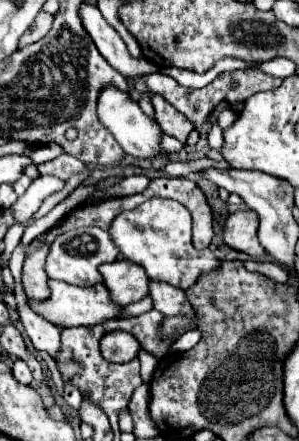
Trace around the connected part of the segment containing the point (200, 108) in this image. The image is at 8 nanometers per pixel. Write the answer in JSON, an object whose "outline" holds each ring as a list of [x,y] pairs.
{"outline":[[[234,70],[234,72],[224,72],[220,74],[212,84],[200,88],[200,90],[190,90],[190,88],[184,88],[180,86],[174,78],[166,76],[162,73],[150,74],[144,78],[144,82],[148,84],[150,92],[158,92],[160,96],[164,96],[176,110],[180,110],[194,126],[202,126],[210,112],[214,110],[214,106],[218,106],[220,102],[226,102],[226,104],[236,104],[236,102],[244,102],[248,96],[256,94],[256,92],[262,92],[262,90],[272,90],[272,88],[278,88],[282,84],[280,78],[274,78],[274,76],[268,76],[260,70]]]}

